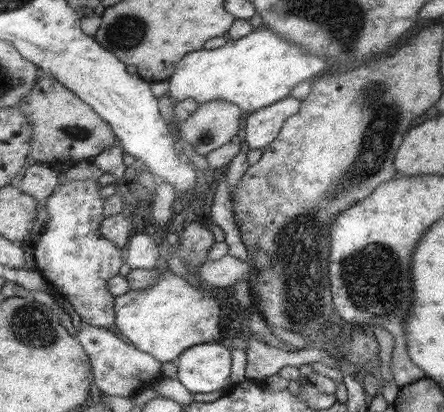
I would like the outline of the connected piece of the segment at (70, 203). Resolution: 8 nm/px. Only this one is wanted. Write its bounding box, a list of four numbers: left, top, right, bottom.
[32,178,122,328]

